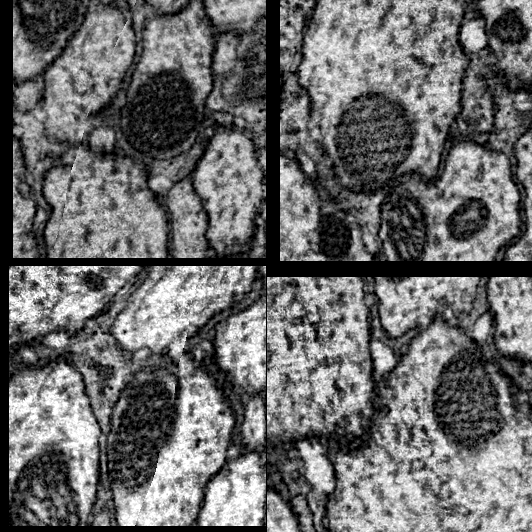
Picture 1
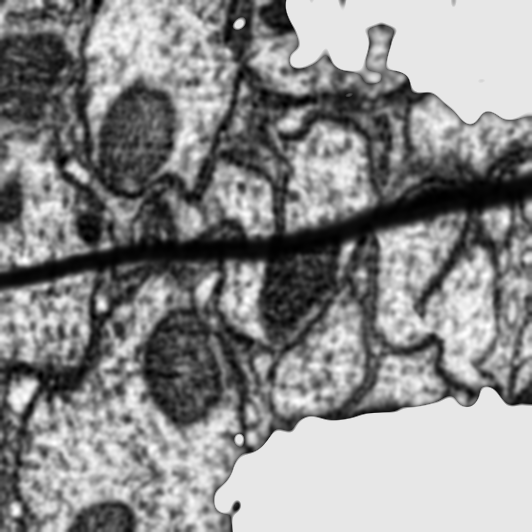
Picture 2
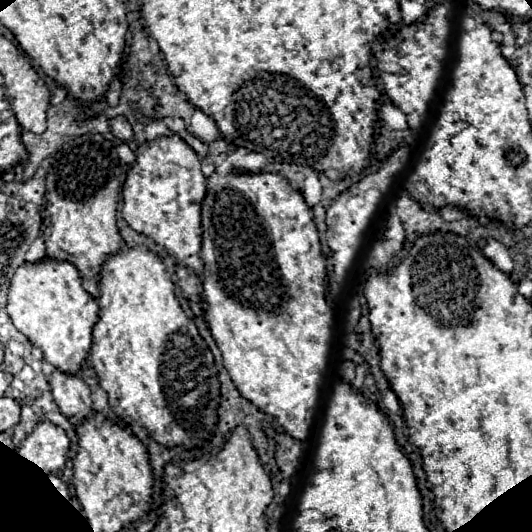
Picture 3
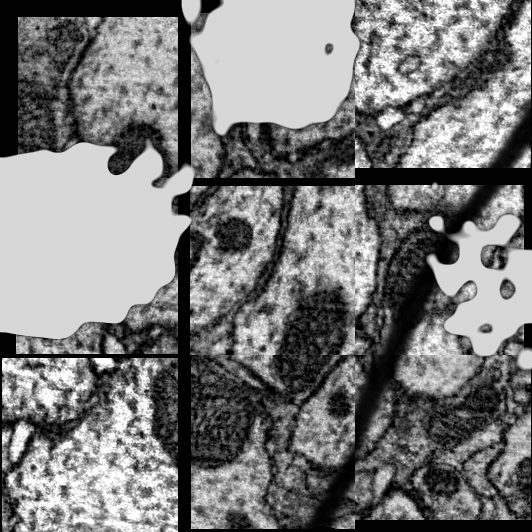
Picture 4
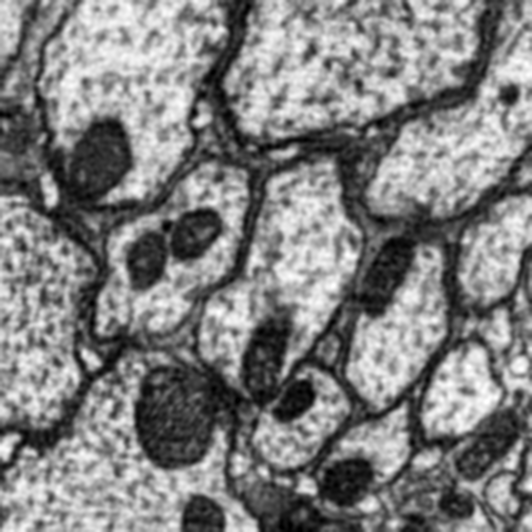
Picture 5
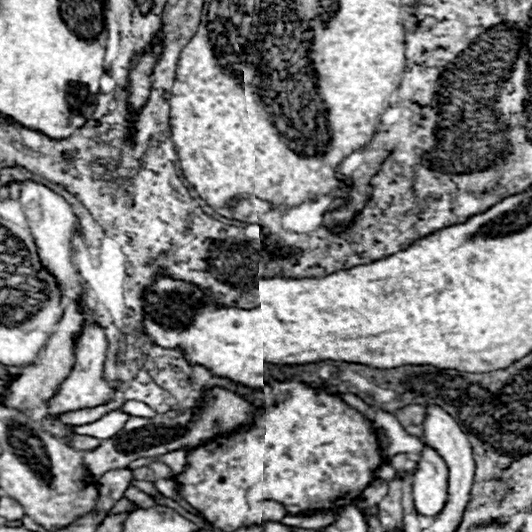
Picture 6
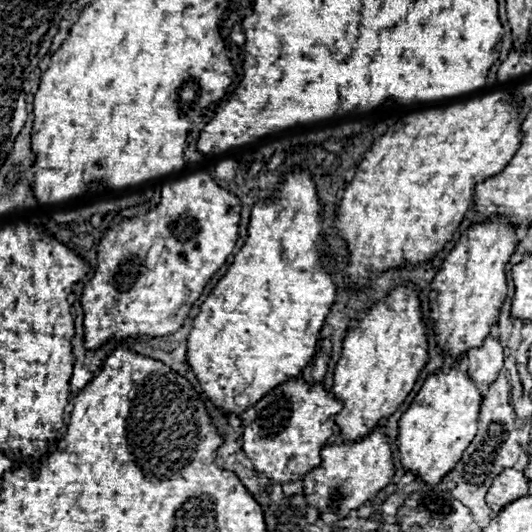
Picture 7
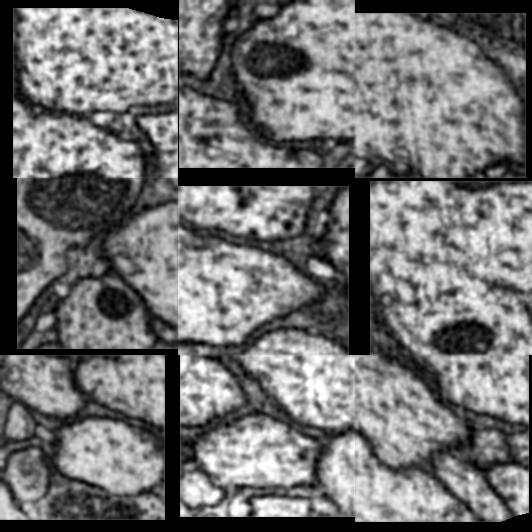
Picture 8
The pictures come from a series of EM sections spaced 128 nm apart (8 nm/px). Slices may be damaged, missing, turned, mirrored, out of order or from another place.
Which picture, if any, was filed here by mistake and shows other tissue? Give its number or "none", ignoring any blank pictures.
6

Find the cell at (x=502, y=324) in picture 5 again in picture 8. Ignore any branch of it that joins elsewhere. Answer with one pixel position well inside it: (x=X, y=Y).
(x=194, y=489)

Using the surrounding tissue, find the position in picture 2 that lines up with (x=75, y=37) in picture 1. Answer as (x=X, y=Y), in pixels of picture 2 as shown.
(x=327, y=303)

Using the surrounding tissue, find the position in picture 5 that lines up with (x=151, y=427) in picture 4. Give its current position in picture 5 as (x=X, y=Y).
(x=135, y=415)

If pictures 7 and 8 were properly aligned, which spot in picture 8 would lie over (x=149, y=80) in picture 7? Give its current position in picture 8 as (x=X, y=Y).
(x=432, y=117)

